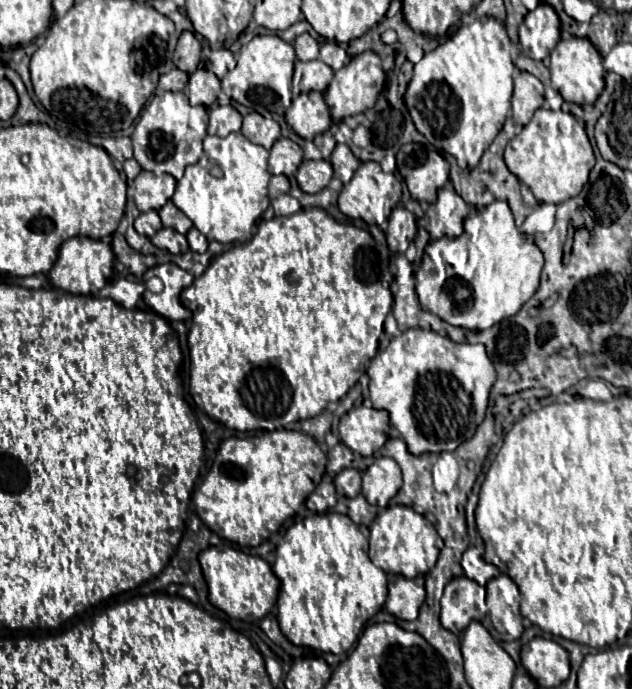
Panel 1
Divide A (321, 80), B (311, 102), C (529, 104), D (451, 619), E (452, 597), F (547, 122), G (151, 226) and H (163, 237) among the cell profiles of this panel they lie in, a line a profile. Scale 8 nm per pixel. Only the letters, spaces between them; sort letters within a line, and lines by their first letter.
A
B
C
D E
F
G
H

